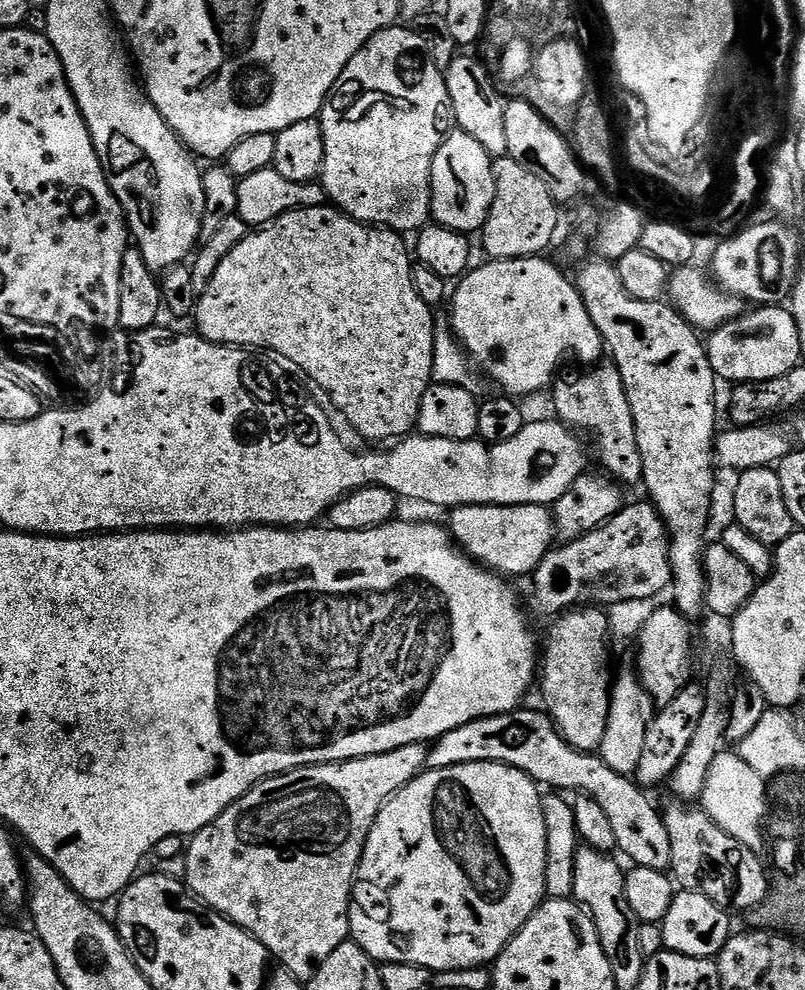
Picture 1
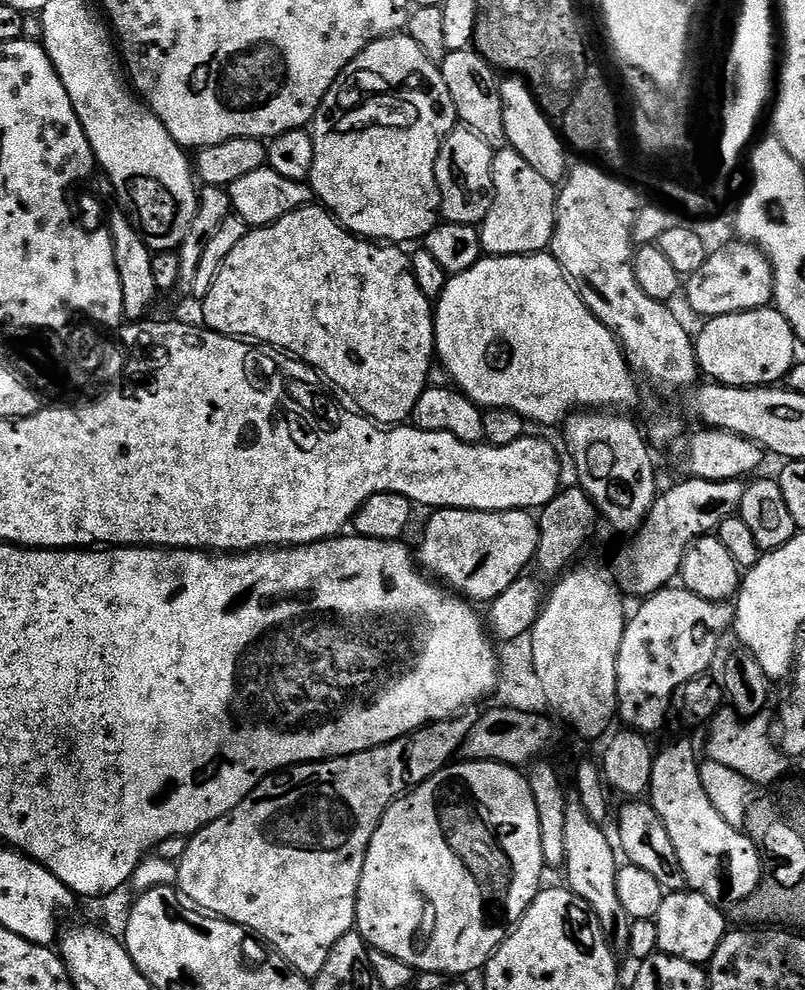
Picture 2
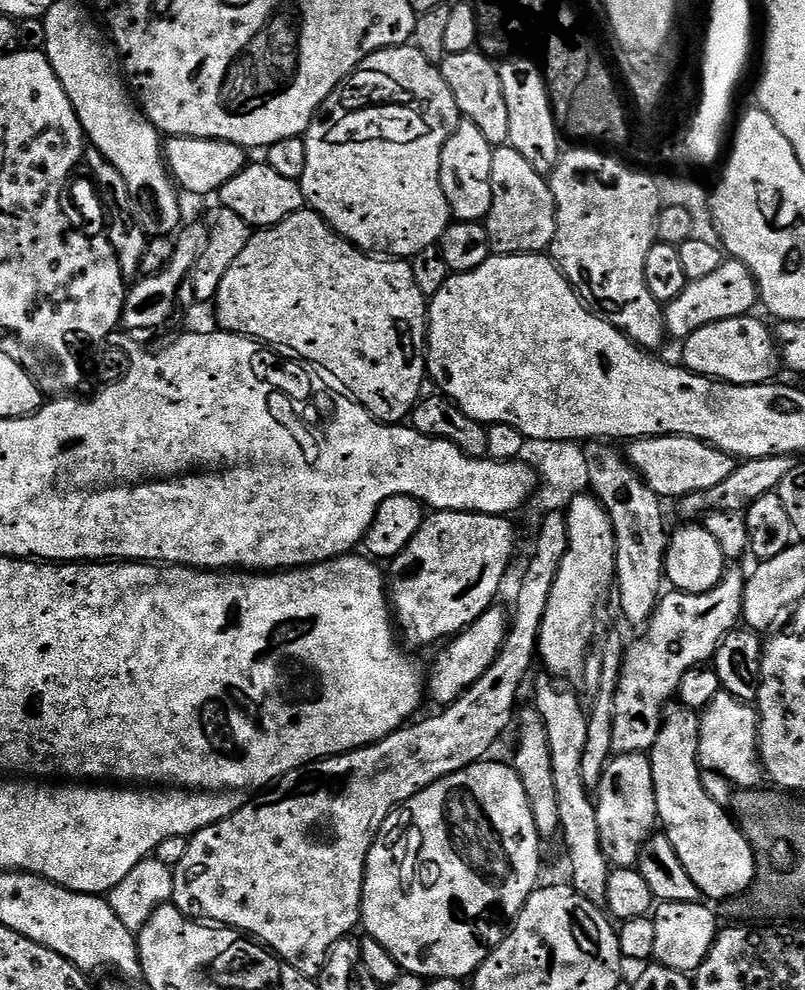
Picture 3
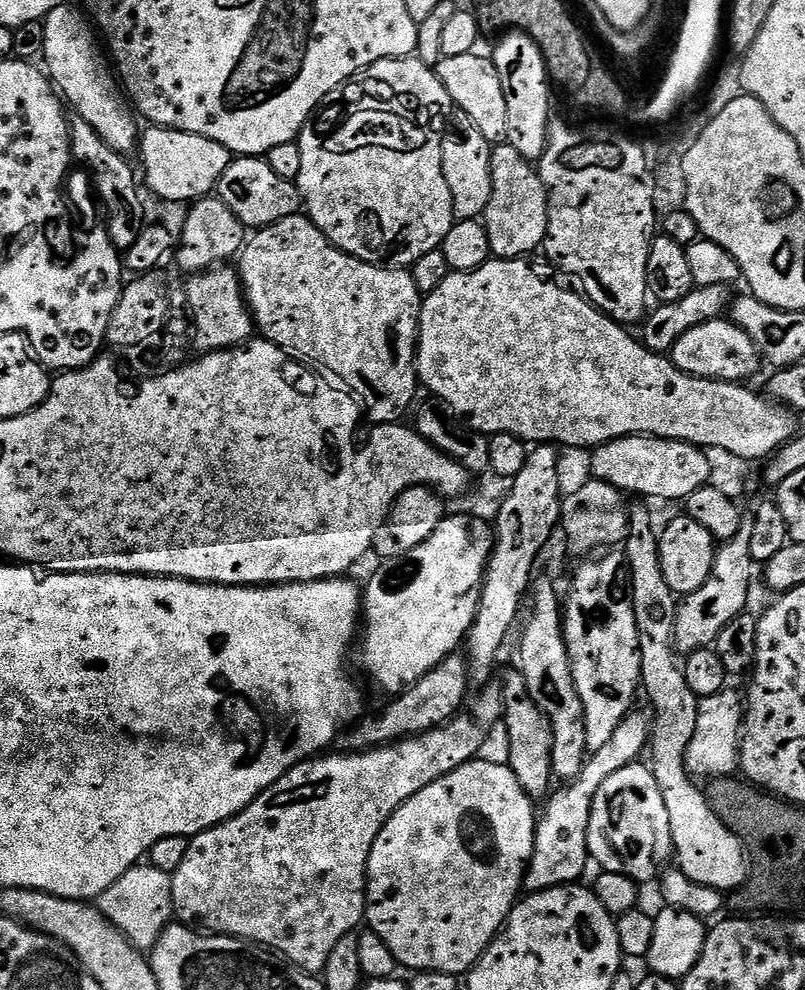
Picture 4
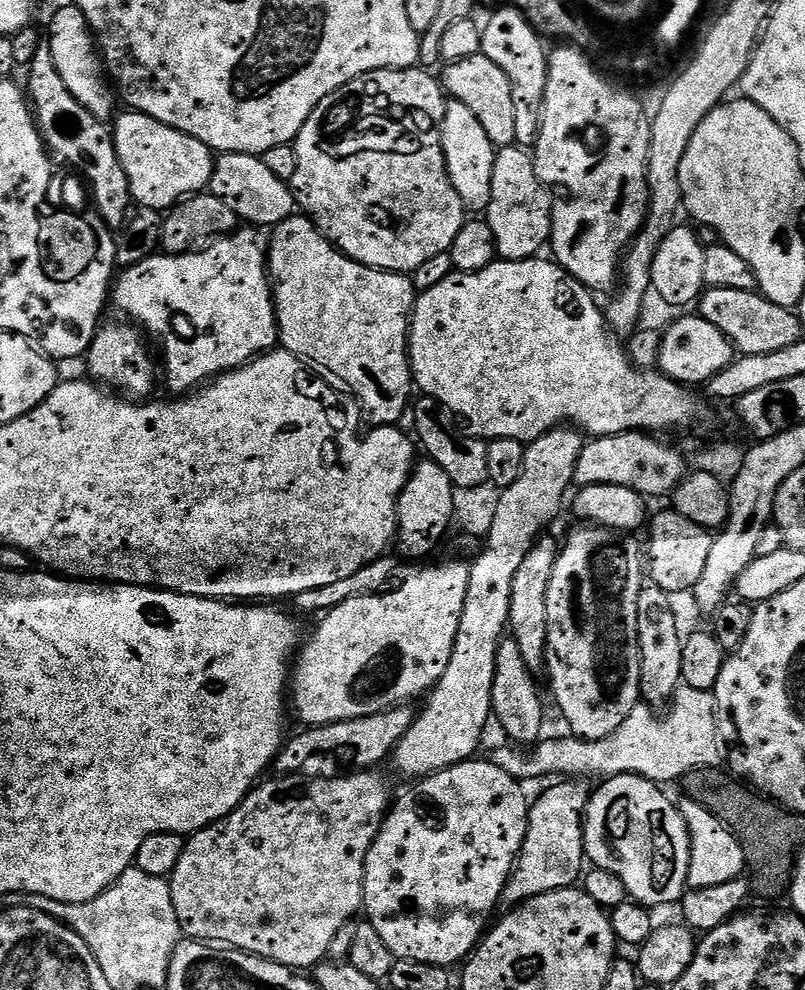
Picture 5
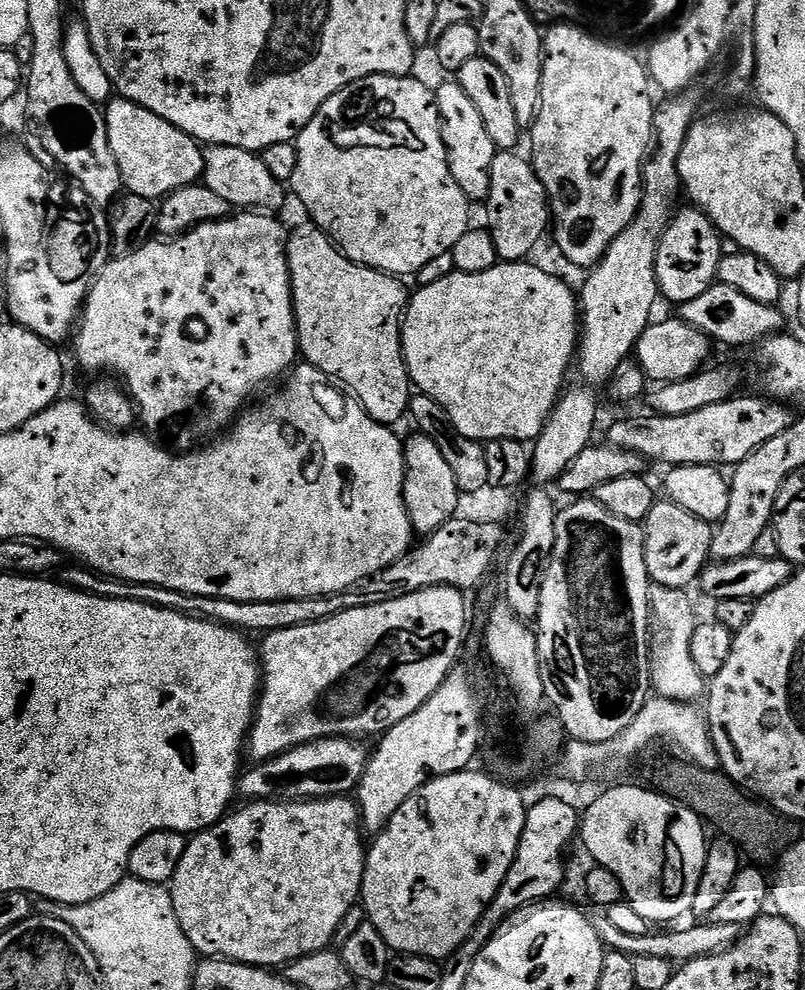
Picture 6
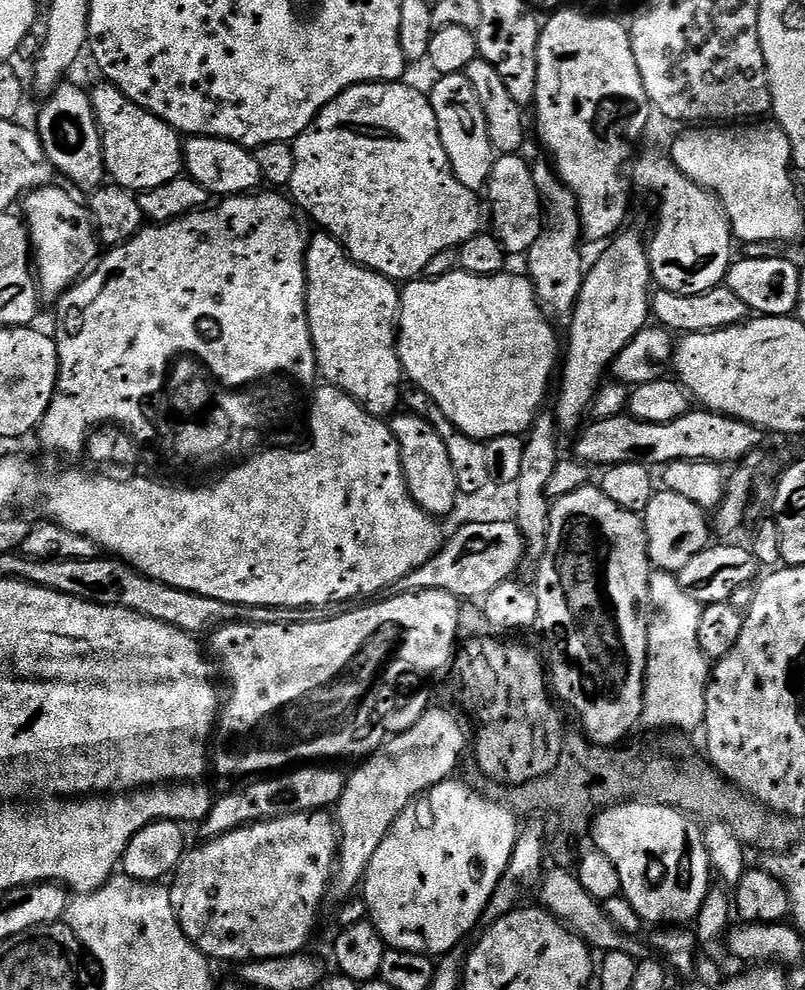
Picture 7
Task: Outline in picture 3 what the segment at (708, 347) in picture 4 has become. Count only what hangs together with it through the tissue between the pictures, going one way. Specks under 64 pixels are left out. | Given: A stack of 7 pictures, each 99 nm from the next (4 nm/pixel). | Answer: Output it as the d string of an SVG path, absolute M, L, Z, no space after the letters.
M749 314L746 316L739 316L738 318L726 318L714 322L710 326L702 326L702 330L694 330L694 334L690 334L688 340L683 341L682 348L684 348L684 360L682 360L683 367L688 371L696 373L698 376L708 376L711 380L722 380L726 384L766 384L777 379L776 371L781 371L782 361L780 358L780 349L776 347L776 338L771 327L767 328L760 320L755 320L755 315Z

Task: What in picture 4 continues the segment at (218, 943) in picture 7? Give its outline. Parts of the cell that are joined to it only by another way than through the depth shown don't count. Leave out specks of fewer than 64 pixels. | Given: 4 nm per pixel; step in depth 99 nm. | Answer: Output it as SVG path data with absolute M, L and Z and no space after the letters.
M462 716L420 736L369 748L367 752L309 758L278 778L237 816L191 837L182 866L171 873L175 919L193 930L237 936L263 946L302 972L323 973L330 950L346 934L356 932L365 919L368 859L382 826L418 790L426 790L430 782L438 782L438 778L481 755L484 732L478 721Z

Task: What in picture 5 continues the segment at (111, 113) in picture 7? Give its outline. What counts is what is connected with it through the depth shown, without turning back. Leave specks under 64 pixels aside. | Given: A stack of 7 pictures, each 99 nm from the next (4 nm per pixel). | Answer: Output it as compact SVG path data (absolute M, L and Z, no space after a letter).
M124 110L119 116L114 120L118 162L126 170L133 201L140 208L171 210L179 201L211 185L214 152L207 144L135 110Z

